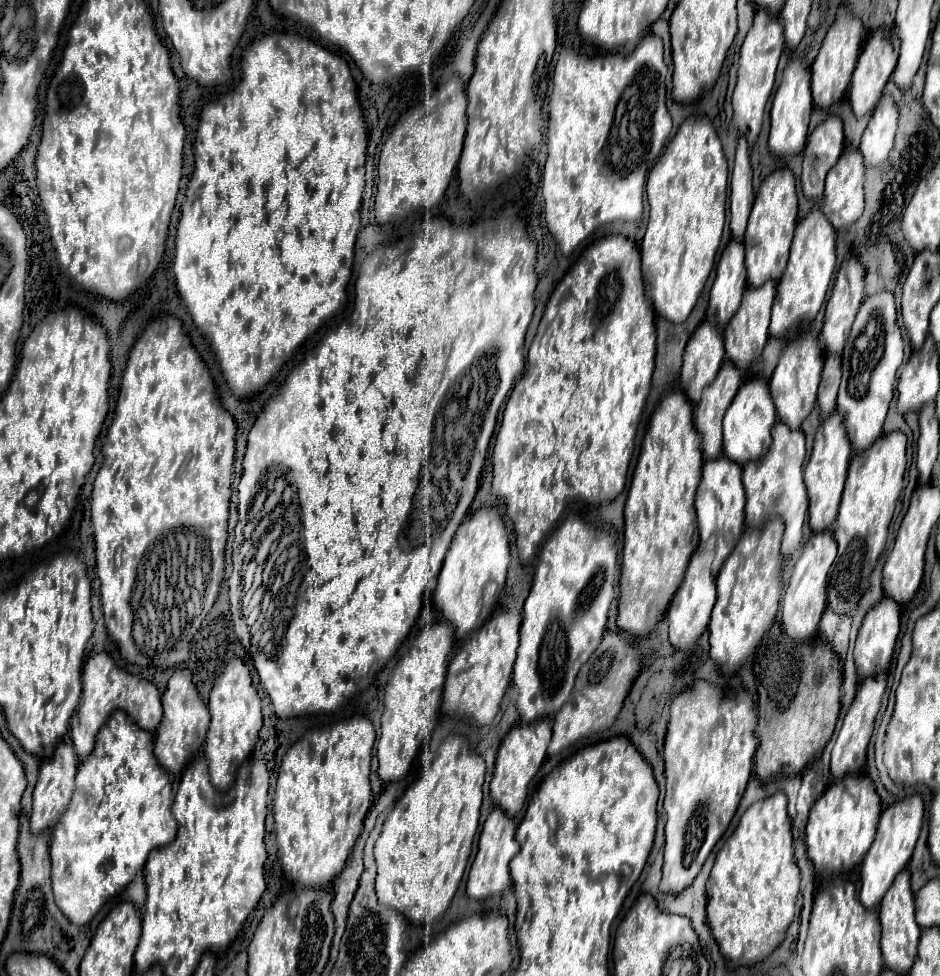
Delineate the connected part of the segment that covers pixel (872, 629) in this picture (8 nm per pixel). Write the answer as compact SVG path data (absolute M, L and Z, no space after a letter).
M884 597L866 613L856 637L854 661L862 679L890 665L898 631L900 605L890 597Z

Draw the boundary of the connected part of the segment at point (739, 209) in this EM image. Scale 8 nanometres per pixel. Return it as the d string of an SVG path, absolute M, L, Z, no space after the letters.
M738 137L736 157L734 157L734 171L730 179L730 231L732 237L742 241L746 231L746 221L754 203L754 189L752 189L752 169L748 161L748 143L746 137Z

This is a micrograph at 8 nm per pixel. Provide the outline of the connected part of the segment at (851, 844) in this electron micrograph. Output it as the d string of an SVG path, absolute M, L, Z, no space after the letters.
M852 775L828 785L828 789L814 801L806 825L806 853L820 877L830 879L840 875L864 859L874 841L880 811L880 797L870 777Z

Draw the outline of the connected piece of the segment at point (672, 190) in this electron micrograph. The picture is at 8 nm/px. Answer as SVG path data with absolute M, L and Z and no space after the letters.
M688 117L648 173L650 221L640 245L642 273L652 283L648 297L654 311L672 323L688 319L712 271L726 217L726 183L728 163L708 117Z

